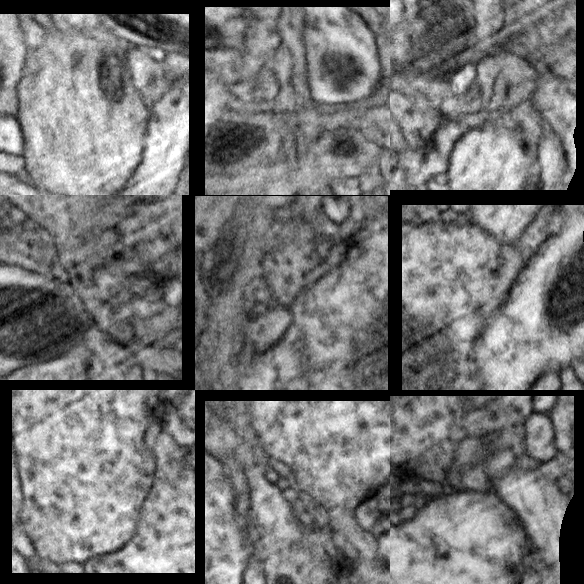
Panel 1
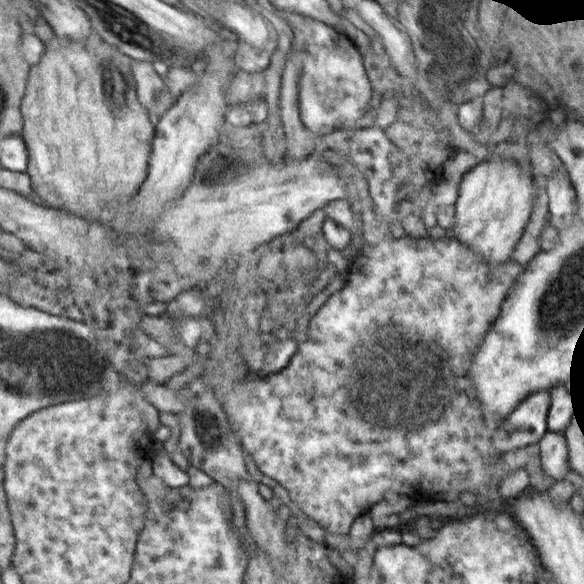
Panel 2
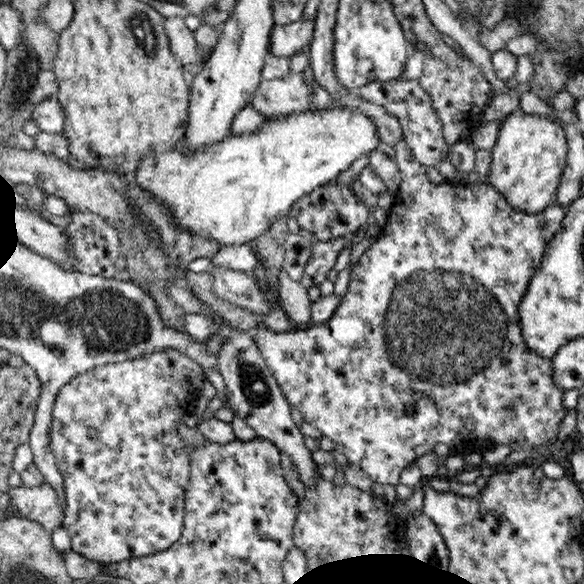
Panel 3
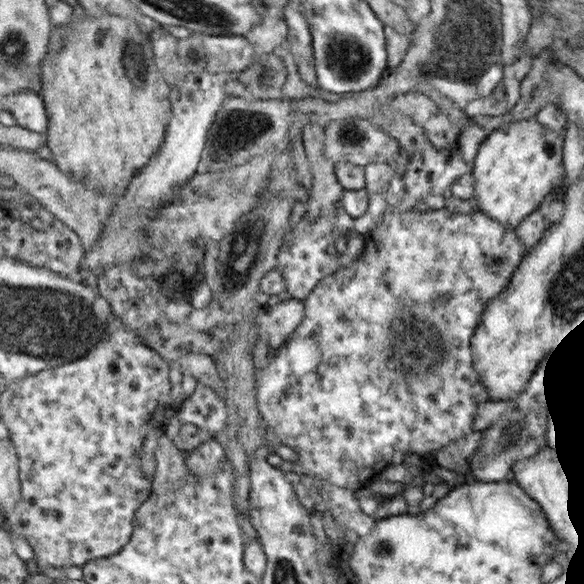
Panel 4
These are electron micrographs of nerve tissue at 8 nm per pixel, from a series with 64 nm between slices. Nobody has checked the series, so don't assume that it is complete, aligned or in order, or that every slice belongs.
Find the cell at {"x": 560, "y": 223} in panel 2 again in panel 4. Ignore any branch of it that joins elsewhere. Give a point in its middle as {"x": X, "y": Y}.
{"x": 577, "y": 156}

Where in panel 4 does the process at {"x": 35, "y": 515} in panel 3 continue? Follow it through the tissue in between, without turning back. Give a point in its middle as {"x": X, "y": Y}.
{"x": 6, "y": 469}

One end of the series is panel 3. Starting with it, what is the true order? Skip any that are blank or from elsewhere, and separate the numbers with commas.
3, 2, 1, 4

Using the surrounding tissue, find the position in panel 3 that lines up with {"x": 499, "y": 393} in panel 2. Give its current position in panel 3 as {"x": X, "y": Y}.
{"x": 542, "y": 338}

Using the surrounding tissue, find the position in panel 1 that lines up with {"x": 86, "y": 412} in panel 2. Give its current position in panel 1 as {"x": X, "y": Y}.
{"x": 71, "y": 371}

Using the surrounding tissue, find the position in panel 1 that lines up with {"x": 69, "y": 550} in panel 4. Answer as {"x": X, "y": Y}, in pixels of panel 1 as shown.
{"x": 71, "y": 547}

